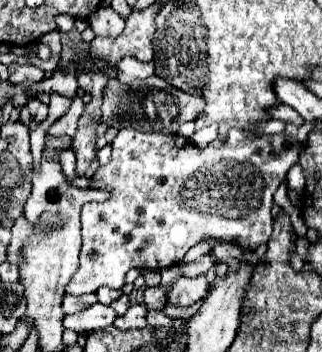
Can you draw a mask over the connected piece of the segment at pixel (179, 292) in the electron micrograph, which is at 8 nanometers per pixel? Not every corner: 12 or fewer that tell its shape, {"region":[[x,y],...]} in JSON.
{"region":[[206,276],[178,278],[168,302],[192,306],[206,292]]}

